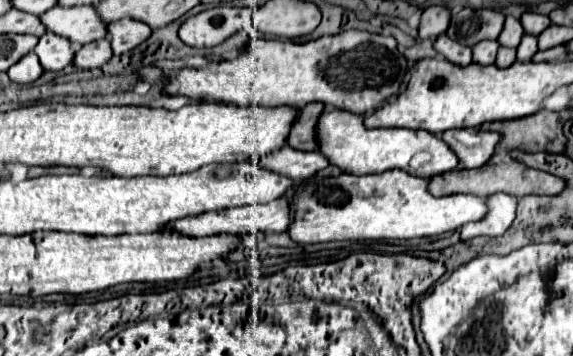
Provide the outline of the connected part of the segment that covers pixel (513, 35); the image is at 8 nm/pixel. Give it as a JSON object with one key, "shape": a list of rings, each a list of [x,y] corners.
{"shape":[[[507,16],[507,18],[505,18],[505,28],[503,28],[501,36],[497,38],[497,42],[499,42],[501,46],[517,48],[519,42],[521,42],[521,38],[523,38],[523,34],[525,34],[525,30],[523,30],[521,22],[519,22],[517,18],[513,18],[513,16]]]}

